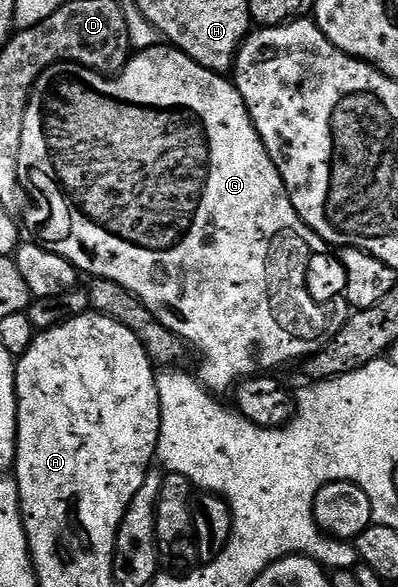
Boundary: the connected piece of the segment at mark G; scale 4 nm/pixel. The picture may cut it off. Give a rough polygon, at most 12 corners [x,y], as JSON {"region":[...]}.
{"region":[[168,44],[37,77],[36,240],[214,395],[344,296],[228,76]]}

